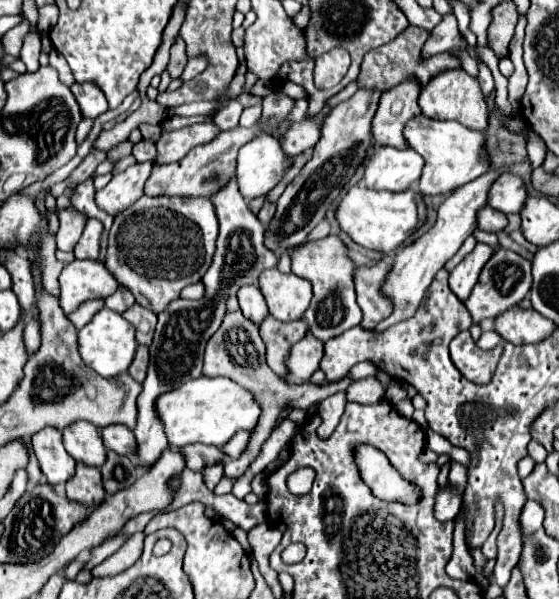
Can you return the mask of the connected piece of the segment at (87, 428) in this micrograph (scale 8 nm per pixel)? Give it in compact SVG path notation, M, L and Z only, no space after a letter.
M79 420L73 422L63 430L65 450L77 460L87 466L103 466L105 446L101 440L101 430L91 422Z

